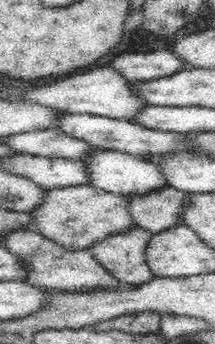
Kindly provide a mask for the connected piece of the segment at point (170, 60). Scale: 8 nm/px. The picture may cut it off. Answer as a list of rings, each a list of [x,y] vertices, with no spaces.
[[[169,48],[159,52],[121,54],[113,60],[113,66],[121,71],[129,82],[159,80],[187,70],[191,66],[178,58]]]

